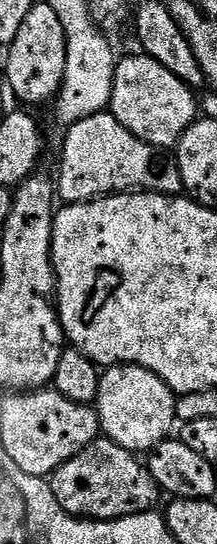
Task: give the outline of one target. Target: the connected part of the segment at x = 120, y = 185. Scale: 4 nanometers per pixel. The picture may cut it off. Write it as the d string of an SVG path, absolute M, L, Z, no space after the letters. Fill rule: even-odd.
M104 111L93 114L90 118L80 119L79 122L66 128L63 135L65 135L65 146L61 149L61 170L58 171L57 177L55 176L55 193L60 200L62 197L62 202L80 203L115 193L134 191L177 195L184 190L183 175L179 171L176 156L170 150L147 143L131 131L127 131L127 127L123 127L123 123L119 123L113 113Z

